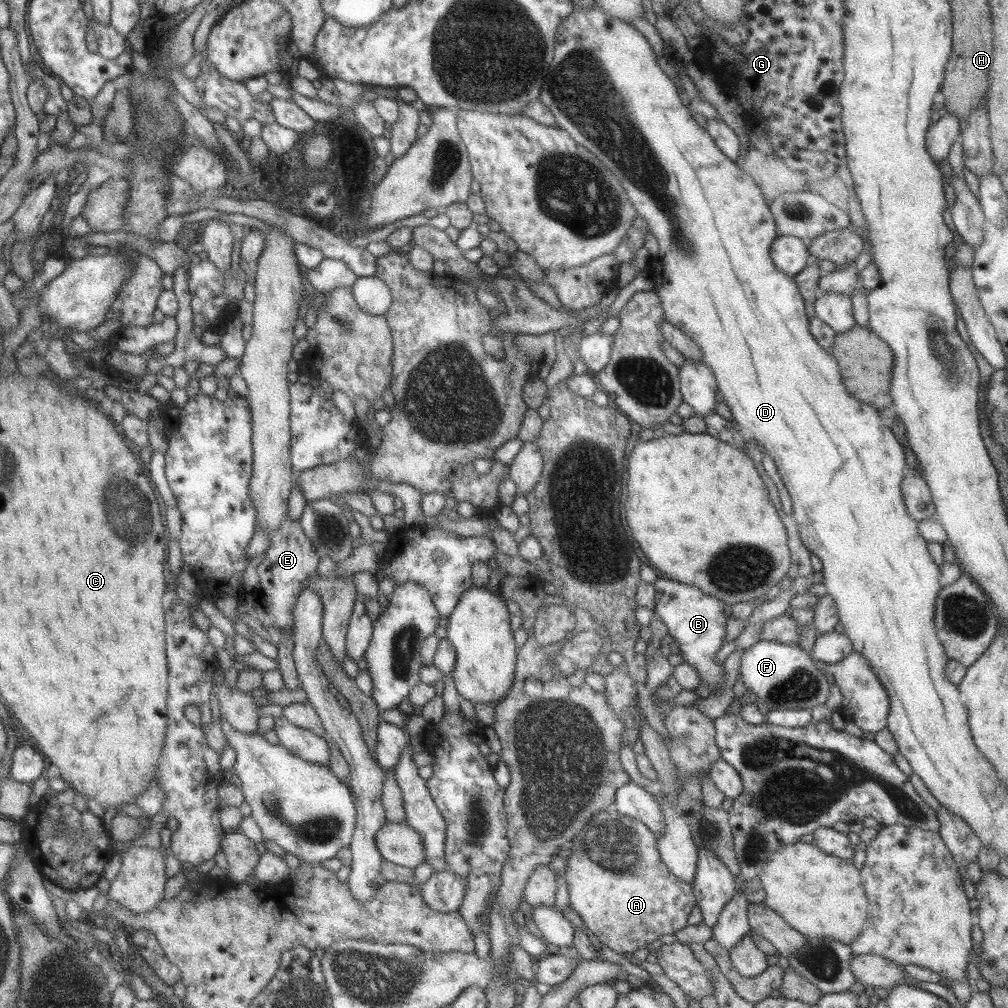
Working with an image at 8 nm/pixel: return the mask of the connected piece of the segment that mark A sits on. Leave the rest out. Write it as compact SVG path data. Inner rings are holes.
M612 807L595 813L589 819L587 825L573 837L571 854L565 859L566 867L564 879L566 880L566 888L568 890L568 902L574 908L574 911L581 917L585 928L587 928L591 934L594 934L601 944L605 944L605 946L613 950L613 952L631 954L638 948L647 948L653 940L662 934L673 934L675 930L679 930L687 924L687 914L689 914L689 911L694 906L694 898L690 884L675 878L675 876L667 870L667 867L659 858L655 843L655 834L650 832L645 824L642 824L639 820L634 820L634 818L625 816L624 814L619 814Z

